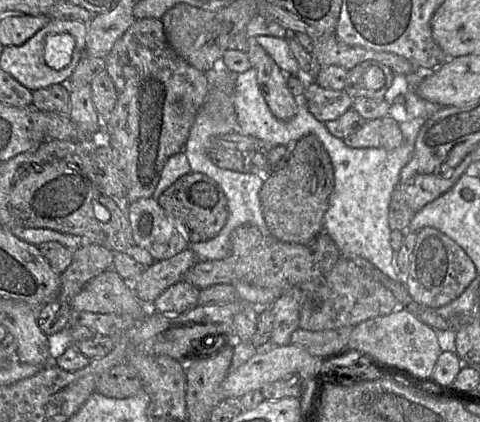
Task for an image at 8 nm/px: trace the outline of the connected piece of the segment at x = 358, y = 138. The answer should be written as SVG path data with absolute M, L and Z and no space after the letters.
M390 115L371 119L356 132L343 139L351 148L395 149L403 143L400 124Z

